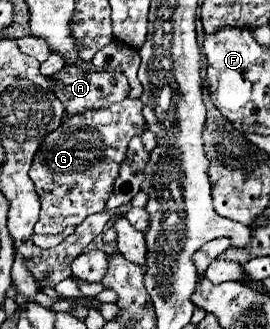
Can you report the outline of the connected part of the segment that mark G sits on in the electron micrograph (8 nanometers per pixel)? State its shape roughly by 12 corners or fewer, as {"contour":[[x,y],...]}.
{"contour":[[140,99],[84,111],[44,137],[30,167],[58,235],[104,211]]}

